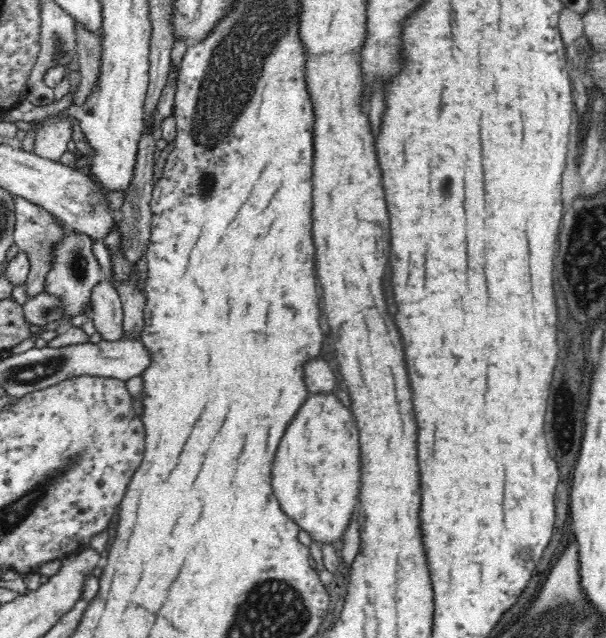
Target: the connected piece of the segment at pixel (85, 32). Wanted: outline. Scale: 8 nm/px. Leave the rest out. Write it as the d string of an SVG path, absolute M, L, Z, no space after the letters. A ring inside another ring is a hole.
M76 20L76 54L79 58L81 82L78 91L74 94L73 103L82 104L86 102L86 96L92 92L92 88L98 82L100 71L100 54L102 54L101 39L90 32L81 22Z

